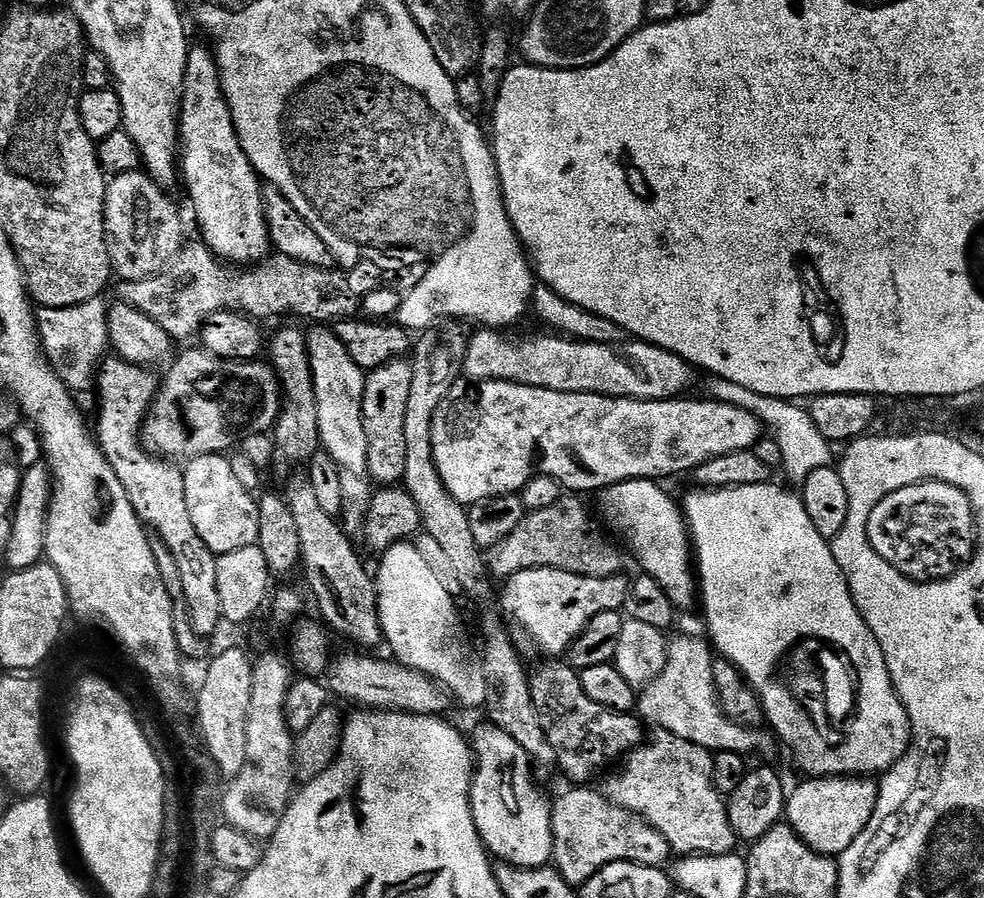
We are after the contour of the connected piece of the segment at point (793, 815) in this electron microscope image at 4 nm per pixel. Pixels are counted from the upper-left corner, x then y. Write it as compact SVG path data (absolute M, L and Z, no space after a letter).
M821 776L819 778L808 778L803 781L796 789L791 789L790 795L786 800L786 822L816 852L824 856L833 858L839 857L841 852L848 849L866 830L870 818L874 814L874 806L878 806L878 794L880 793L879 783L875 779L863 776Z

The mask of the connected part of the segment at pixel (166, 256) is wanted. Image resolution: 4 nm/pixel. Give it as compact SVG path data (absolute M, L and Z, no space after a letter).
M143 170L108 180L104 225L112 267L115 275L124 282L145 280L163 272L180 255L186 243L184 220L175 202Z

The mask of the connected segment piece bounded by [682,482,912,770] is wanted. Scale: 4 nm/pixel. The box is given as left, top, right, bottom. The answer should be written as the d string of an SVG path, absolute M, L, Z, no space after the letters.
M769 482L758 486L695 490L696 492L690 493L685 500L682 500L682 511L685 520L688 521L688 534L692 537L694 568L698 573L698 600L701 605L704 603L704 620L708 623L707 639L719 655L726 657L745 676L755 669L757 671L774 665L780 652L784 652L784 644L792 644L792 640L796 640L796 636L804 636L804 632L816 632L816 636L828 636L828 640L836 640L836 644L844 644L844 648L854 650L856 668L860 668L860 728L852 732L852 740L860 740L860 744L848 744L848 760L856 760L852 768L864 768L864 764L868 764L868 768L887 770L904 757L908 745L912 742L912 723L908 717L908 711L906 706L902 706L896 688L892 685L890 670L886 670L886 658L882 658L882 646L878 646L878 638L874 638L870 626L866 626L858 606L854 606L848 580L834 558L831 543L826 538L822 538L822 534L818 534L818 529L815 528L814 522L810 522L810 514L806 514L806 506L799 495L787 487L784 488L779 488L776 482Z

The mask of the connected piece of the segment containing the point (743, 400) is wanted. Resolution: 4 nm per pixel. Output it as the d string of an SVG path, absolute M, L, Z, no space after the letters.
M715 378L709 379L707 382L709 383L707 395L711 399L721 400L723 403L742 410L750 410L750 414L754 414L760 419L761 425L780 424L776 428L774 439L781 447L782 472L788 475L789 482L787 481L787 483L789 485L802 486L806 482L806 478L810 478L810 474L814 474L814 470L833 467L832 451L834 451L834 445L831 440L822 438L818 426L814 426L814 422L810 418L807 407L790 400L779 400L762 394L754 394L754 390L746 390L746 386L738 386L734 382Z

